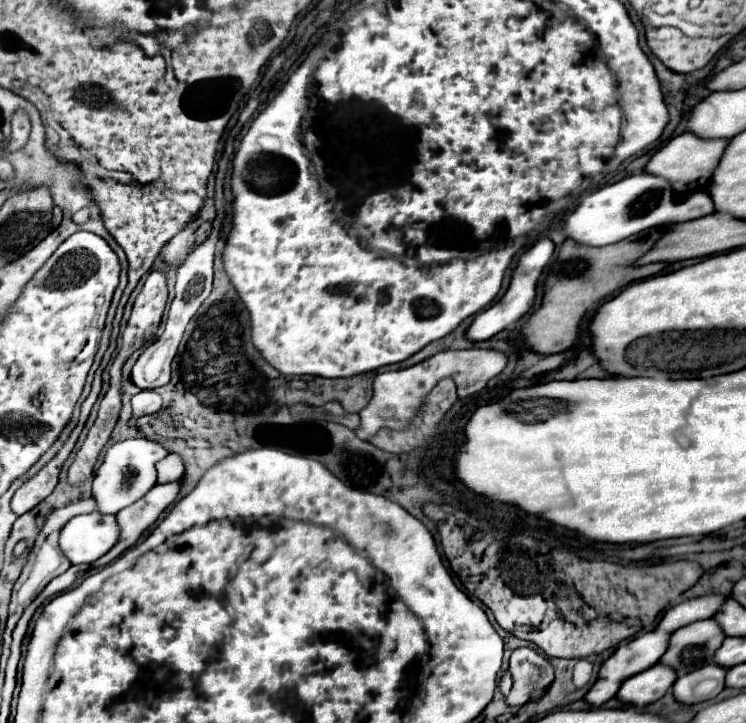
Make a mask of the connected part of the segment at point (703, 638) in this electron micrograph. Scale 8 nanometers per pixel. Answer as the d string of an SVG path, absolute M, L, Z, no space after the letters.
M712 618L688 624L686 628L678 628L678 632L670 636L668 650L664 652L660 662L674 668L678 676L684 676L692 670L712 664L714 652L720 648L724 638L724 632Z

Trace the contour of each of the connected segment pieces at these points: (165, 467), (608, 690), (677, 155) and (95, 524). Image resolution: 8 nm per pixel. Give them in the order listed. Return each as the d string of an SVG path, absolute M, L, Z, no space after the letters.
M168 454L164 460L160 460L156 464L156 470L158 470L158 484L168 484L168 482L176 482L182 478L184 464L182 464L180 456Z
M596 680L596 684L586 692L584 700L592 706L600 706L600 704L608 702L610 698L614 698L618 688L620 688L620 682L616 682L616 680Z
M684 132L684 134L676 136L676 138L672 138L664 148L660 148L648 160L648 164L644 166L644 172L668 180L668 184L672 186L672 190L676 194L686 194L688 190L696 192L698 188L708 184L708 180L710 180L720 156L722 156L726 144L728 144L728 140L702 140L702 138L694 136L694 134Z
M100 512L74 516L60 532L60 548L72 564L92 564L118 542L118 534L116 516L102 516Z

